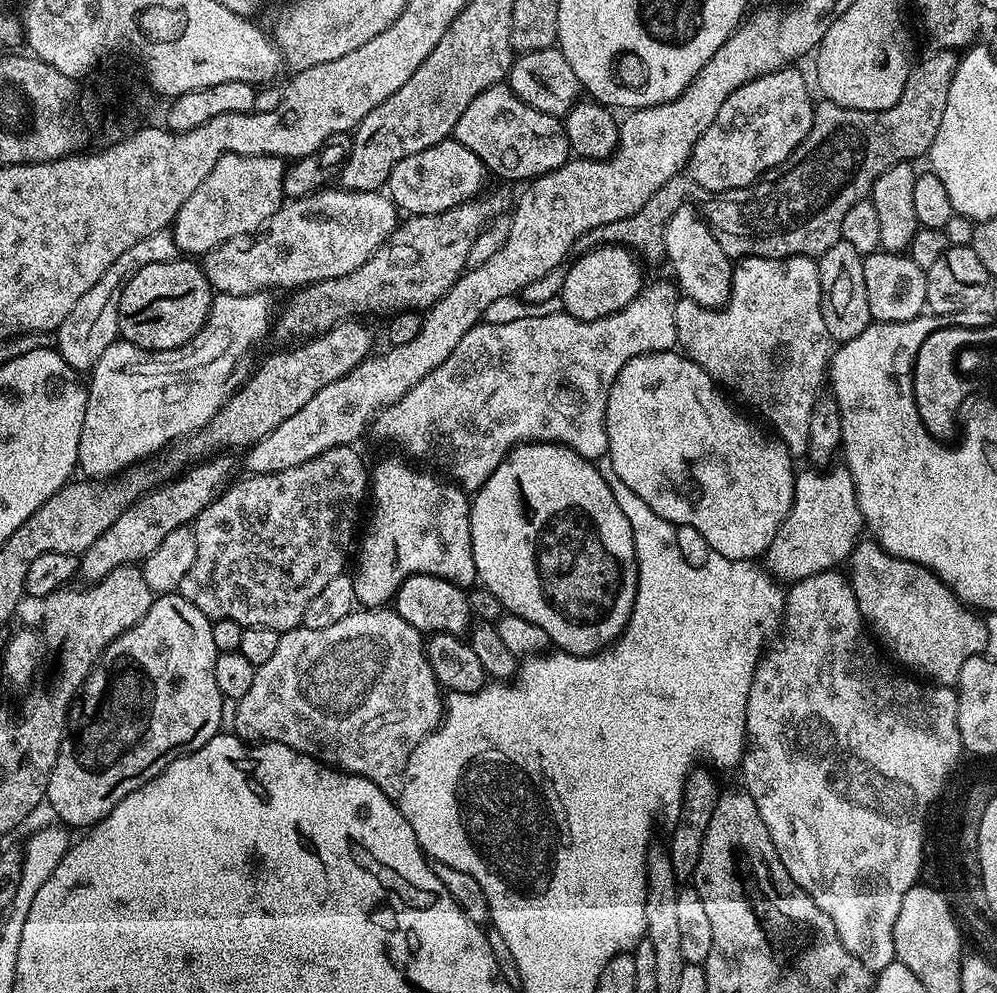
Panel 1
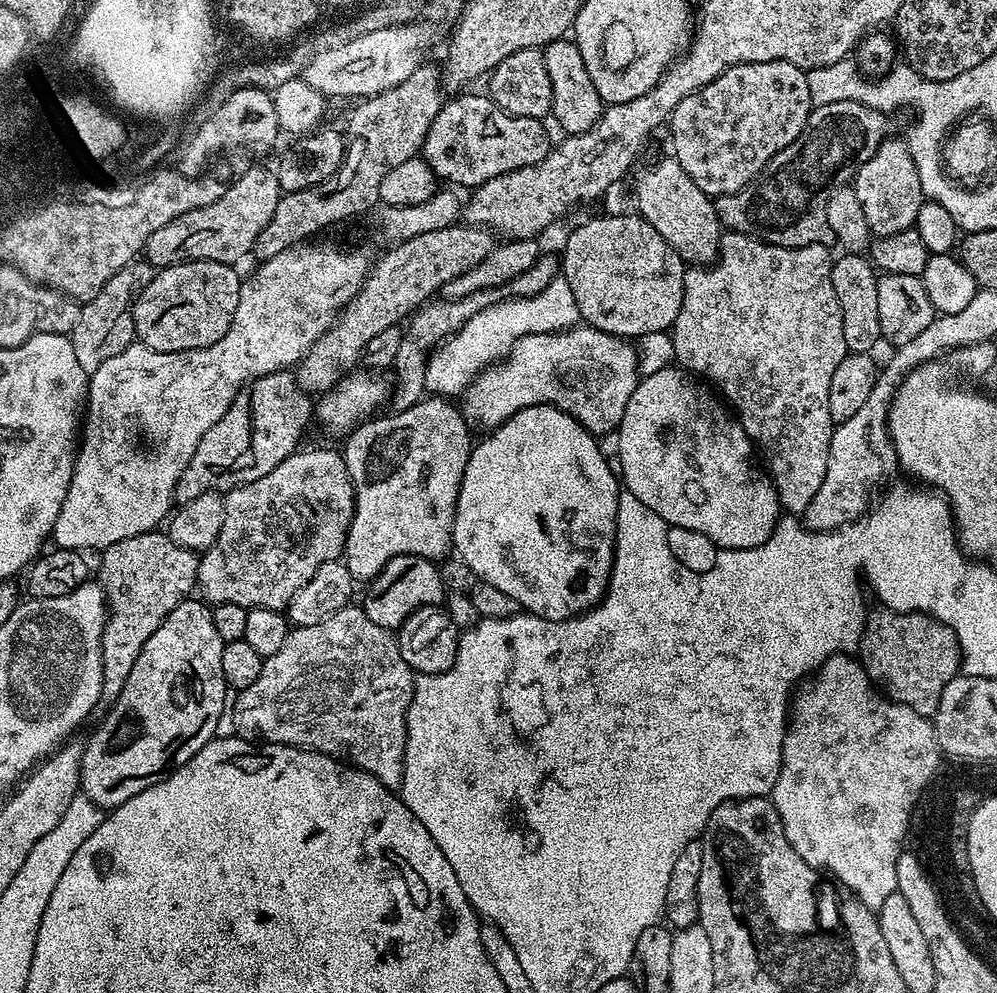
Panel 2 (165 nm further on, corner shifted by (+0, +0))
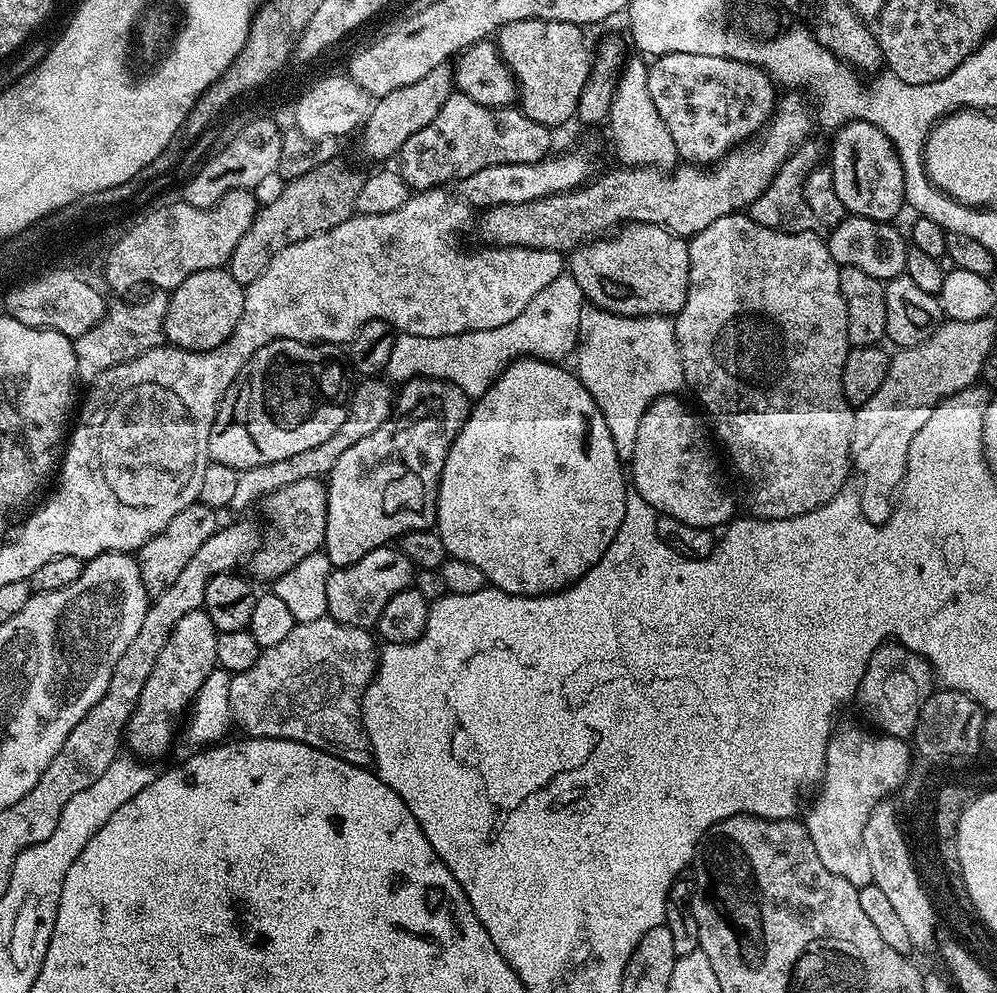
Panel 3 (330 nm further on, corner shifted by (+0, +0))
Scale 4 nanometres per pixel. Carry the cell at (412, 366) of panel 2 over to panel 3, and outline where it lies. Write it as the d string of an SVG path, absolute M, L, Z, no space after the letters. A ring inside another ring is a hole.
M364 378L361 384L351 389L346 410L346 422L338 426L335 434L326 438L322 446L313 446L311 450L301 450L293 454L291 458L281 458L278 462L266 462L266 466L250 466L243 469L238 475L238 482L234 489L234 498L230 498L228 508L244 514L252 503L259 501L265 494L278 490L282 486L290 486L290 482L302 482L302 478L314 478L319 480L327 477L334 470L334 462L354 446L354 442L362 442L369 434L374 434L382 422L386 422L392 414L394 407L394 388L391 383L380 378ZM384 383L384 384L383 384ZM392 388L393 392L392 392Z

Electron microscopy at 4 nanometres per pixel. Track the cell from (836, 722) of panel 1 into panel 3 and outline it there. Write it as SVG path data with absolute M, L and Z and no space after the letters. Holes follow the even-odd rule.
M840 727L833 731L826 746L824 779L818 785L820 793L809 806L806 817L810 842L814 842L814 850L822 858L822 866L858 889L872 883L870 857L862 842L870 810L898 793L914 765L914 752L907 739L872 731Z

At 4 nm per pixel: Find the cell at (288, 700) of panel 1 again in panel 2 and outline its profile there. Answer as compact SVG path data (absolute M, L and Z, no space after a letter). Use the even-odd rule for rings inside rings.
M349 606L338 610L326 622L318 626L306 626L305 628L293 627L289 631L286 643L278 649L278 654L267 657L262 666L262 674L246 690L242 690L235 697L236 704L231 705L231 710L237 729L244 734L257 732L263 739L270 744L289 744L292 748L305 748L311 752L321 752L327 756L332 756L338 761L347 762L364 772L369 772L382 786L396 790L399 789L402 778L404 777L404 751L406 750L406 718L408 717L408 707L412 701L412 686L414 683L414 673L411 666L402 658L399 639L394 635L393 629L377 626L366 618L363 607Z

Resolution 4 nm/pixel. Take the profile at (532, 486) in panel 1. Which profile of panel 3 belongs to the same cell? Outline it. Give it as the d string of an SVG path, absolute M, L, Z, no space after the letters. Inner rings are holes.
M521 358L512 361L490 387L471 405L462 430L454 438L442 466L442 478L438 486L436 503L436 523L434 531L442 538L449 557L453 560L471 562L482 570L485 581L493 588L501 588L515 596L547 596L550 592L563 592L564 589L578 582L606 554L606 546L614 542L618 526L626 514L626 502L630 491L626 479L626 468L620 465L620 452L616 449L616 440L612 437L612 428L604 417L601 405L590 398L590 390L582 386L575 371L568 372L559 363L535 358Z

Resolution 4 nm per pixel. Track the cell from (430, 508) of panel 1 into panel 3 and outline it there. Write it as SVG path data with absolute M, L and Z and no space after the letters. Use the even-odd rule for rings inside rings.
M428 376L407 381L401 388L404 389L401 392L399 389L394 400L392 414L388 417L388 420L382 422L382 426L378 426L378 430L374 430L374 434L362 438L362 442L354 442L354 446L350 446L350 450L346 450L346 454L342 454L342 458L338 458L338 462L334 462L334 470L328 473L326 477L328 509L326 510L326 534L324 535L323 551L327 552L333 568L350 566L354 562L358 562L358 558L370 554L370 550L385 547L389 542L399 541L400 537L406 535L407 532L429 530L436 523L436 503L438 502L438 486L442 478L442 466L446 462L446 454L450 450L454 438L466 422L470 411L470 398L462 390L458 390L458 386L454 386L445 380L431 380Z

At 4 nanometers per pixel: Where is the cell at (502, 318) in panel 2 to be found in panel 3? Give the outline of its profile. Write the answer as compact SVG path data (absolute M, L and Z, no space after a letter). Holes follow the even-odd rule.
M562 274L554 278L550 286L545 286L526 305L526 310L514 318L514 322L506 322L506 326L450 334L442 338L397 335L383 375L392 382L407 382L421 376L428 376L431 380L445 380L458 386L458 390L462 390L469 398L478 398L514 360L535 358L564 362L567 356L569 359L575 353L576 343L580 341L580 323L585 307L582 286L574 282L571 274Z

